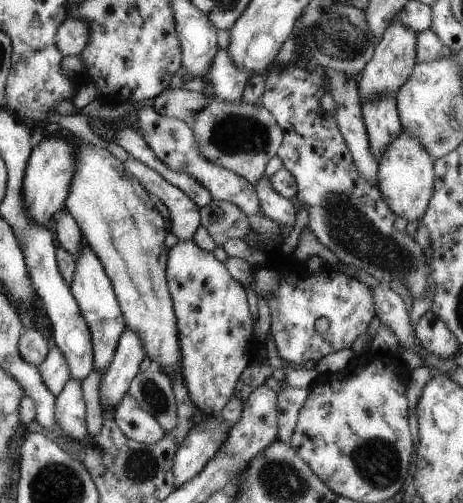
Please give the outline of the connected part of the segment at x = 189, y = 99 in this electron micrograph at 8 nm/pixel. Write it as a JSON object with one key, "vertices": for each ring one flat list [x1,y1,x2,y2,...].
{"vertices":[[166,88,149,104,158,115,183,121,190,127,197,113,207,107,208,97,202,93,185,91,185,89]]}

